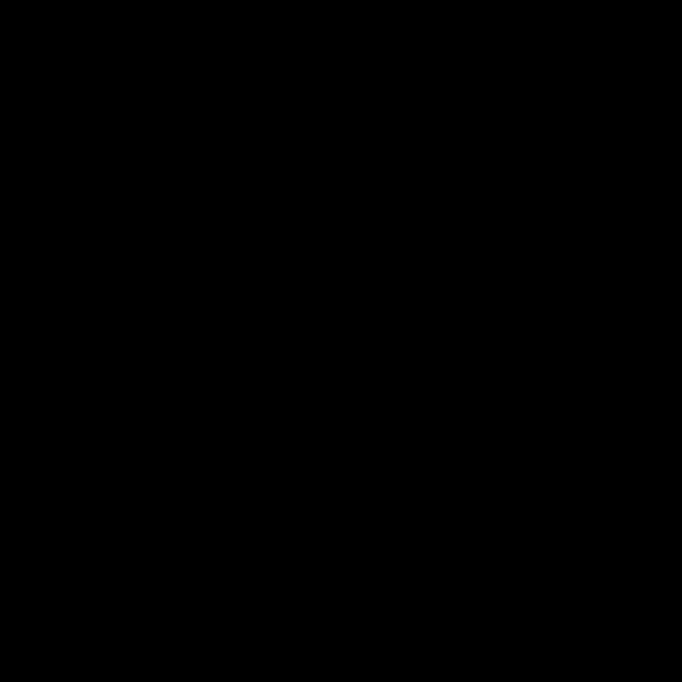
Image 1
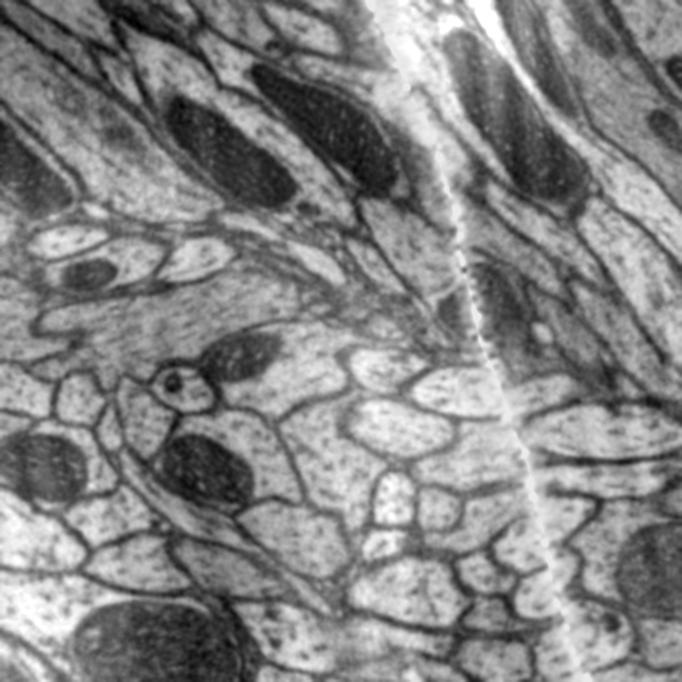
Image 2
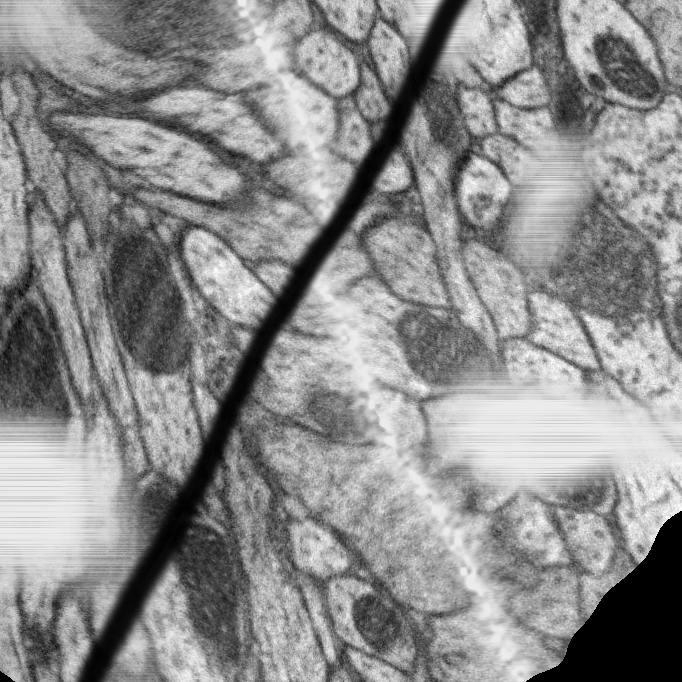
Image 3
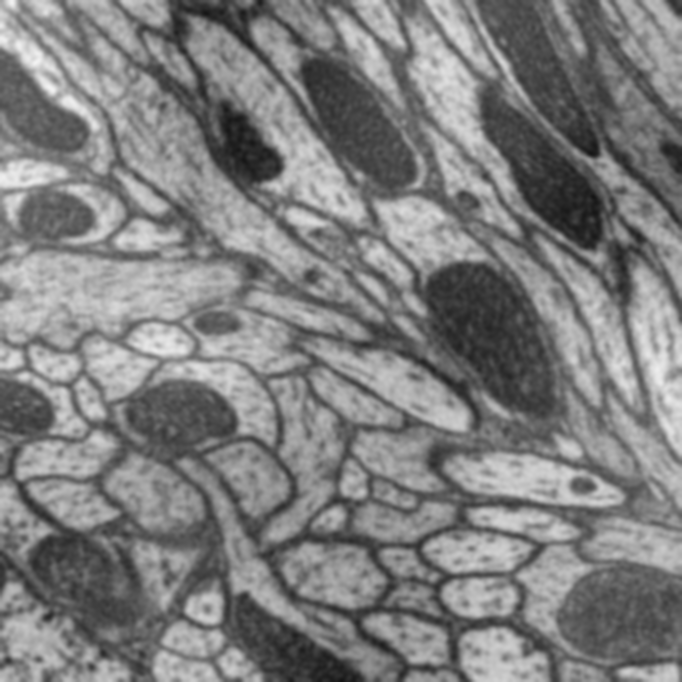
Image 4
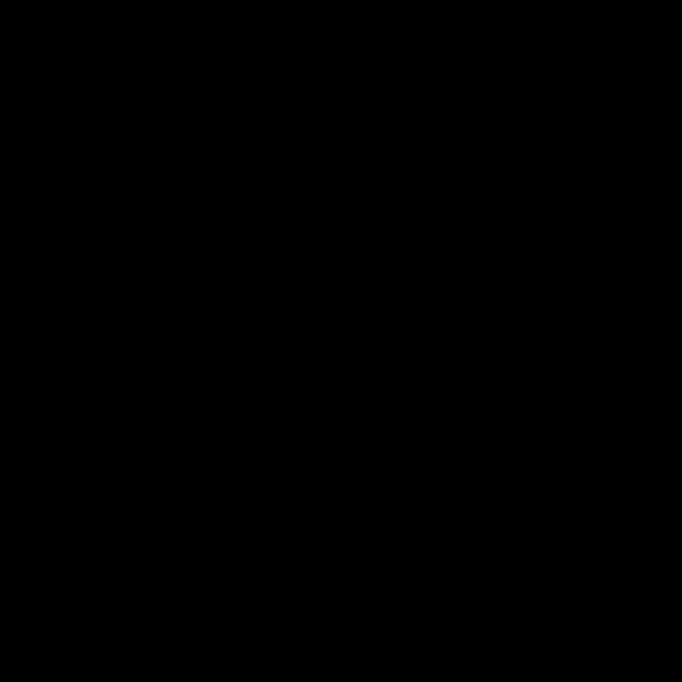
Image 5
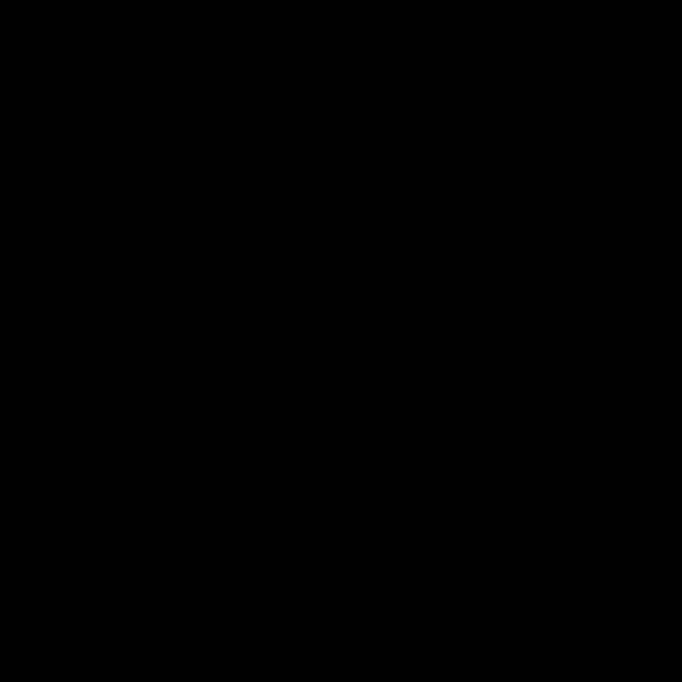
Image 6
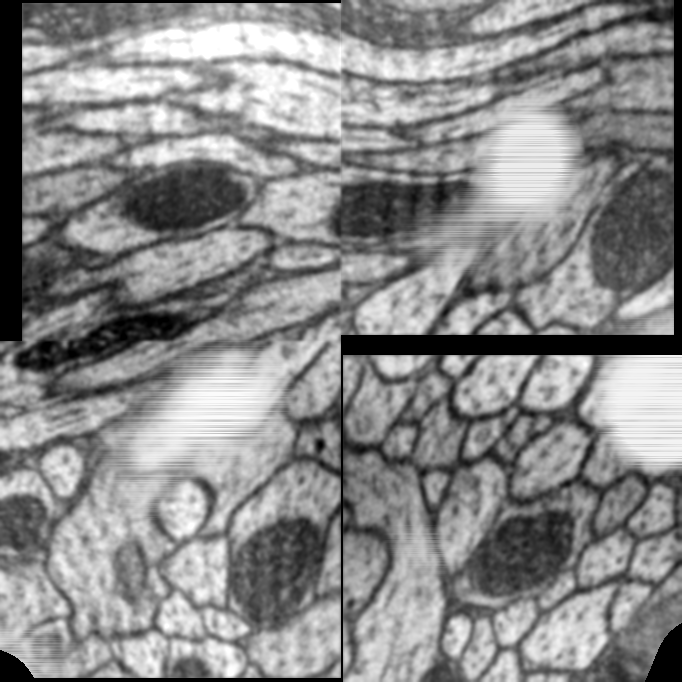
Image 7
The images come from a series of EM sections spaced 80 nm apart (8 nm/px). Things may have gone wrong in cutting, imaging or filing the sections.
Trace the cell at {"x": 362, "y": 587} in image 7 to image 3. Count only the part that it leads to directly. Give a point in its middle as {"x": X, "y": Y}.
{"x": 403, "y": 248}

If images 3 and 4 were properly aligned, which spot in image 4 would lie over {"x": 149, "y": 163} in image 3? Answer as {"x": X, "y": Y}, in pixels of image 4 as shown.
{"x": 565, "y": 473}

